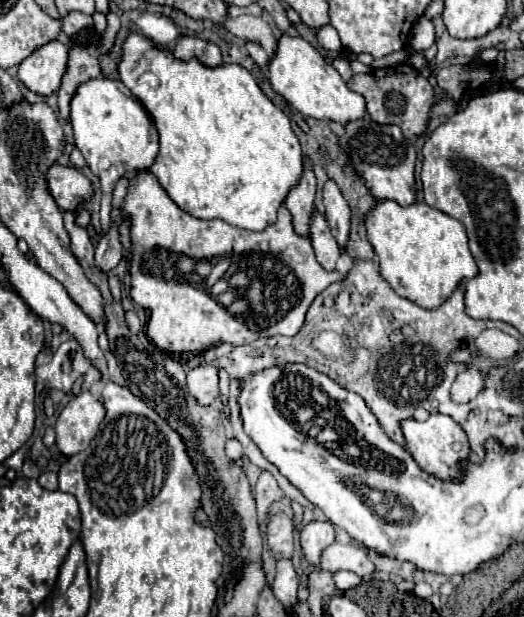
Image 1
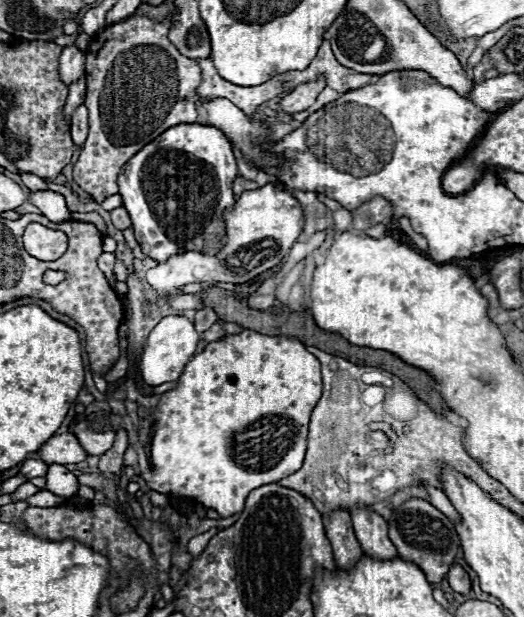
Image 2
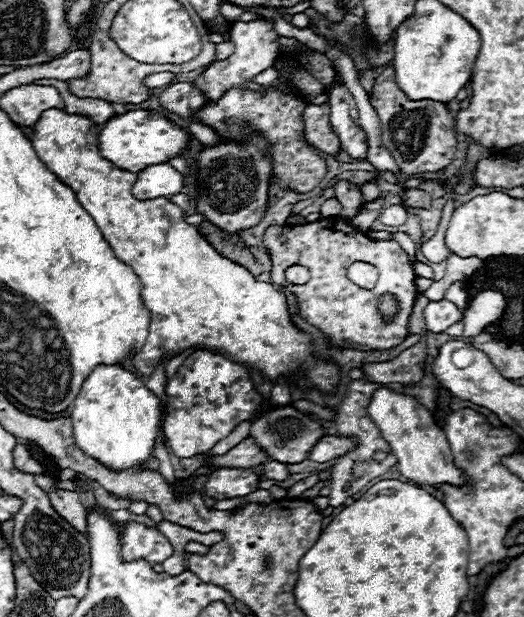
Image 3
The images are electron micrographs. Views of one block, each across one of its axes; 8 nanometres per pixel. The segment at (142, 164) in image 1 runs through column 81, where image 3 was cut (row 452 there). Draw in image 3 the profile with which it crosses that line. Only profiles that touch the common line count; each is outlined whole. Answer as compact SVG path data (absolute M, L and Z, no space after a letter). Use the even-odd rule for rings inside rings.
M98 364L88 378L84 380L76 400L70 406L70 418L74 424L74 438L76 444L94 460L122 470L128 466L142 466L146 458L152 456L152 446L158 436L158 422L160 422L160 398L144 386L144 382L126 370L120 364Z

